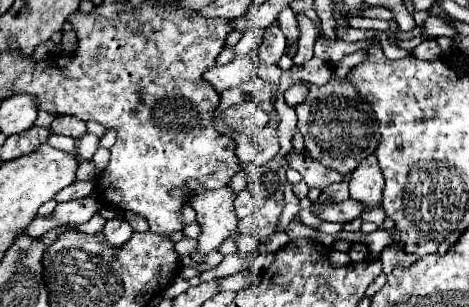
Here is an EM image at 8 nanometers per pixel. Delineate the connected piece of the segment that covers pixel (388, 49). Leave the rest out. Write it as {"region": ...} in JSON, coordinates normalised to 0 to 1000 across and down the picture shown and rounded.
{"region":[[[819,104],[810,111],[808,134],[814,147],[814,163],[821,182],[832,195],[849,195],[876,179],[876,169],[849,156],[846,147],[834,143],[827,114]]]}

